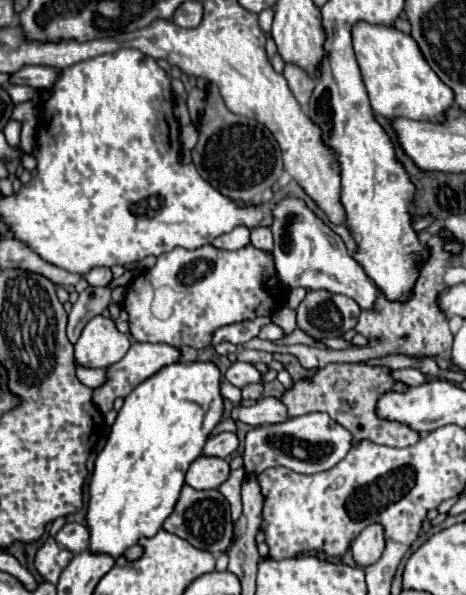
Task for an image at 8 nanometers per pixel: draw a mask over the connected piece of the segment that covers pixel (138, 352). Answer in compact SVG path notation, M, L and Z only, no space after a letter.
M134 342L134 344L130 346L130 350L126 352L126 356L124 356L120 362L112 364L112 368L106 368L108 384L104 384L102 388L96 388L92 400L94 400L94 404L106 414L106 412L112 410L114 400L116 400L118 396L126 398L140 382L148 380L150 376L154 376L156 372L160 372L164 366L170 366L170 364L176 364L176 362L180 362L180 350L174 348L174 346L168 346L168 344L140 344L140 342Z

